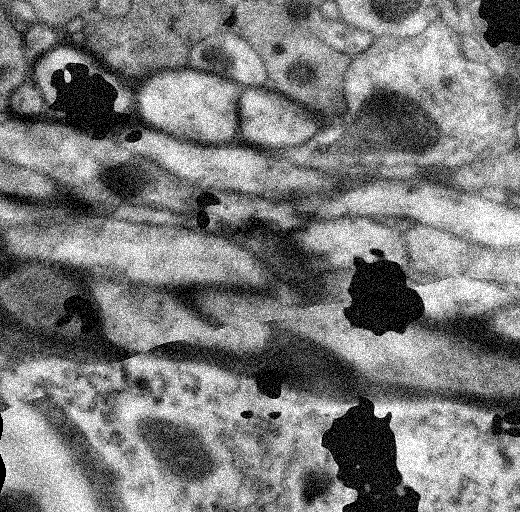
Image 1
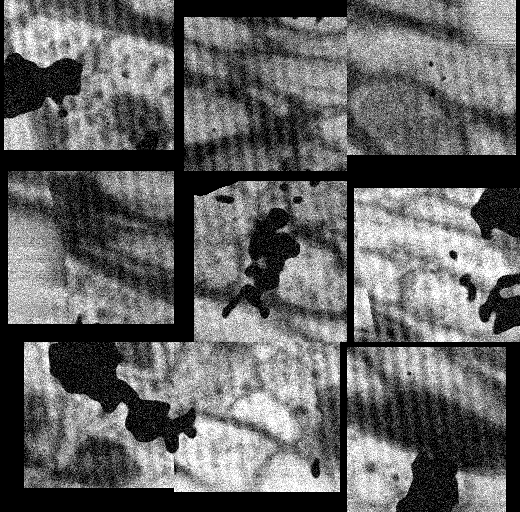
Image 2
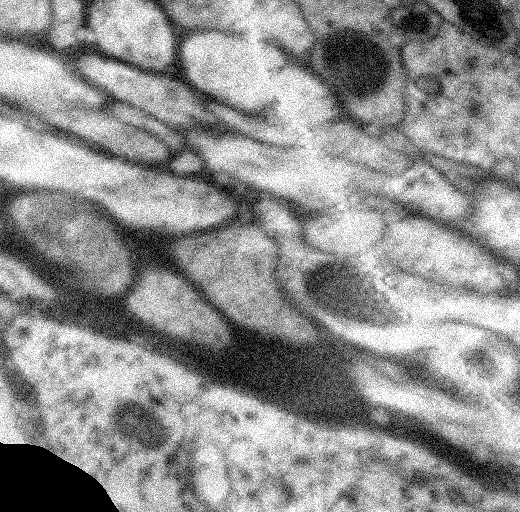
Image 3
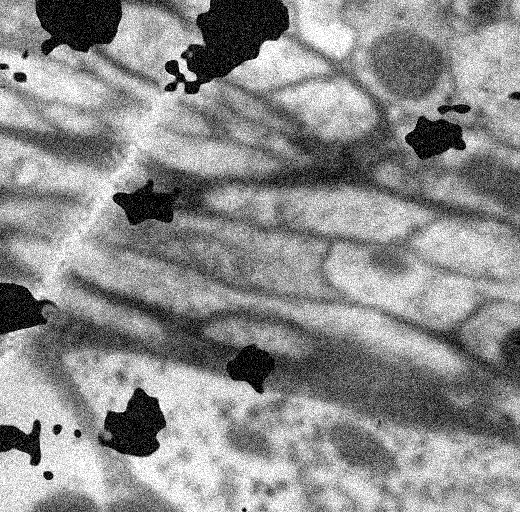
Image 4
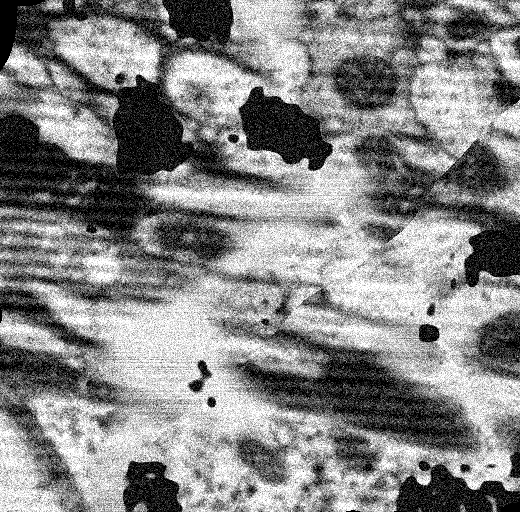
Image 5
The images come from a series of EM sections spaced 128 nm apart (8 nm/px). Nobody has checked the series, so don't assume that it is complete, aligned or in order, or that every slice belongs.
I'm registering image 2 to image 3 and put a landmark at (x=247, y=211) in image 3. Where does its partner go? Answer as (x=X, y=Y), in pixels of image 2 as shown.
(x=254, y=113)

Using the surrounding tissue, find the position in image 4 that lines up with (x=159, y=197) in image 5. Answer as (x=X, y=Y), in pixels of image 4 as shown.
(x=198, y=161)

